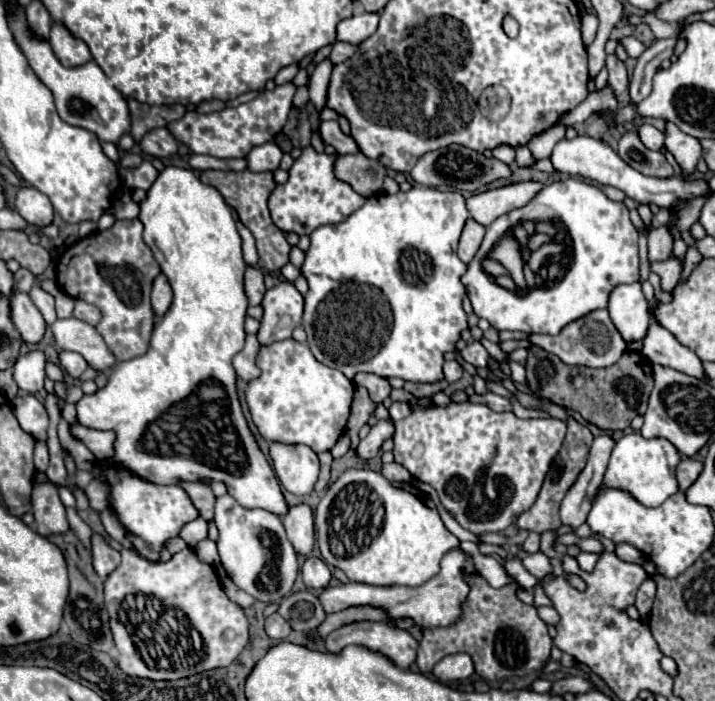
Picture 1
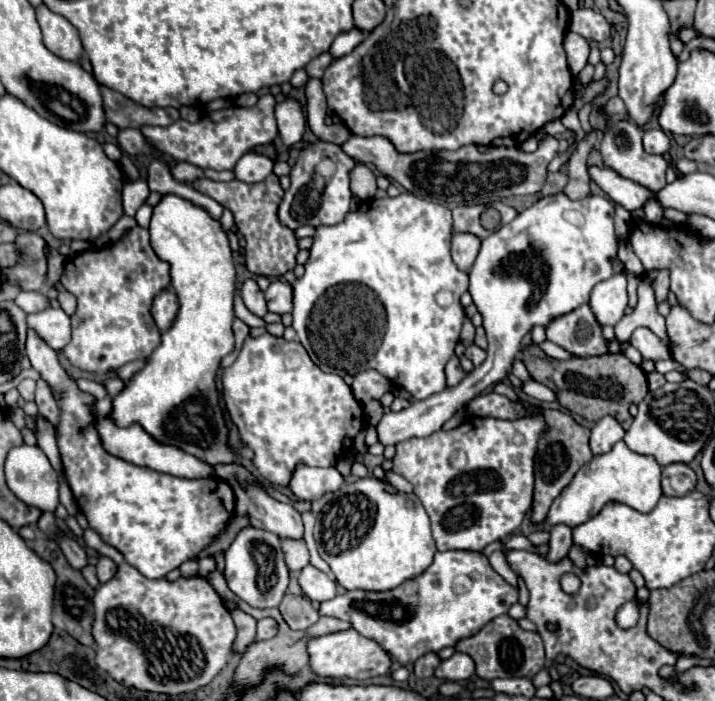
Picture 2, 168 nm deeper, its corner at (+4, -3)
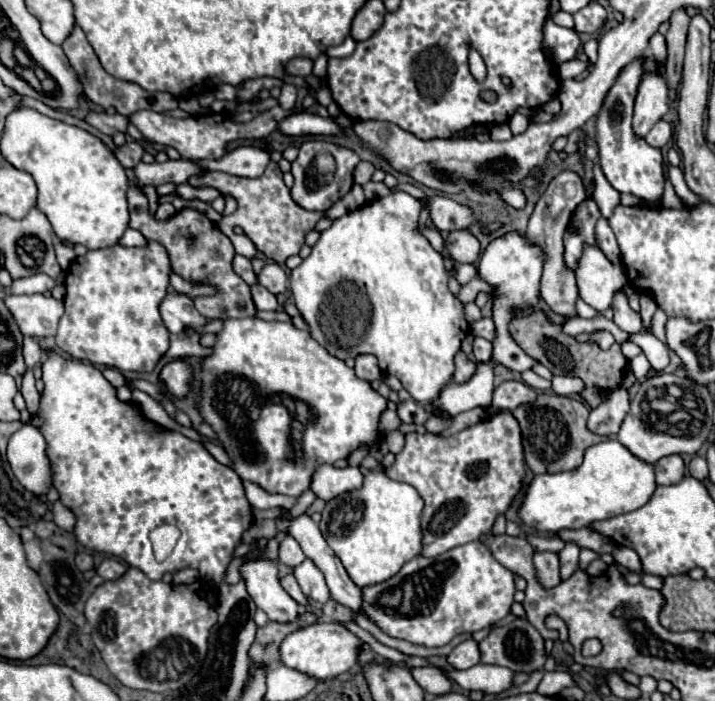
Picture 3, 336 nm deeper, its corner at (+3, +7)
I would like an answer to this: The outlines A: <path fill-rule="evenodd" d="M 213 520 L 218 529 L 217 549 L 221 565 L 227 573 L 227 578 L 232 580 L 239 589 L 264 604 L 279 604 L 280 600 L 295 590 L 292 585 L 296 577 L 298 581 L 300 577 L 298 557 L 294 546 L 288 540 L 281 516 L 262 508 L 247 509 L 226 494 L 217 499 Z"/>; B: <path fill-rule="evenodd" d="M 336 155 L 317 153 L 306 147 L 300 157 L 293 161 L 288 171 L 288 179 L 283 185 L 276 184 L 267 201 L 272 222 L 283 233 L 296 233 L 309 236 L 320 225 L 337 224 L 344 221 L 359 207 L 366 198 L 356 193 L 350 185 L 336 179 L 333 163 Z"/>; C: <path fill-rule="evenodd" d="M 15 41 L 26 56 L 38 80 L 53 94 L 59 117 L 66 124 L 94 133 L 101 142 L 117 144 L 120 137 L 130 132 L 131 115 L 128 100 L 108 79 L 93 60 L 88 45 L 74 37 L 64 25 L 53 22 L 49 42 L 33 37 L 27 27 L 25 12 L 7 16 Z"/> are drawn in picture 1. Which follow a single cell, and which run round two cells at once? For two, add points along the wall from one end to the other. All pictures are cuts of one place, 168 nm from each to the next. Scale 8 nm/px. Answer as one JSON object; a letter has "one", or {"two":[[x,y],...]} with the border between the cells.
{"A":"one","B":"one","C":{"two":[[49,42],[53,54],[66,66],[79,66],[89,60],[93,60]]}}

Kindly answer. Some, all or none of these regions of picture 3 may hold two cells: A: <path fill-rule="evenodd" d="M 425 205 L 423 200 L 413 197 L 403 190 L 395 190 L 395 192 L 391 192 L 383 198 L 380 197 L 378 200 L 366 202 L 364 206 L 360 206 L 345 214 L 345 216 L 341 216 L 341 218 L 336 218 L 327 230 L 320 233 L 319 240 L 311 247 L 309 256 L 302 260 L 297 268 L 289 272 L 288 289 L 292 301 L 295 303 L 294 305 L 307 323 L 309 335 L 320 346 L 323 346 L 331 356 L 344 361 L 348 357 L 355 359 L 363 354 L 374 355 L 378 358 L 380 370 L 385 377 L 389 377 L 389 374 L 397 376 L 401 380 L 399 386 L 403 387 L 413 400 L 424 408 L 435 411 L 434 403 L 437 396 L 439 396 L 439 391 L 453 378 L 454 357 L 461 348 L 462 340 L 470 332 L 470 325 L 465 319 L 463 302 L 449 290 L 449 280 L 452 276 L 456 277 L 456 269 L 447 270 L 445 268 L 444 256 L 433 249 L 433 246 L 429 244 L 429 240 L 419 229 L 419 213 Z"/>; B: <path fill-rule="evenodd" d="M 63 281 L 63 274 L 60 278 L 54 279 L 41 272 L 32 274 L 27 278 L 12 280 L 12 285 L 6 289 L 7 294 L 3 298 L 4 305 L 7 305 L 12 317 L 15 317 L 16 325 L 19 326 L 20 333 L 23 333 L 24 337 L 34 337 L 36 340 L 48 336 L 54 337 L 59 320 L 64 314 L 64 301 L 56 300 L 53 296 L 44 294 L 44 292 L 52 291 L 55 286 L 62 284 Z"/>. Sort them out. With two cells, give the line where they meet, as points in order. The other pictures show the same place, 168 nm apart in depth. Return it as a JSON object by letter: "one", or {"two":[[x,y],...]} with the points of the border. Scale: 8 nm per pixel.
{"A":"one","B":{"two":[[43,293],[25,293],[7,294]]}}

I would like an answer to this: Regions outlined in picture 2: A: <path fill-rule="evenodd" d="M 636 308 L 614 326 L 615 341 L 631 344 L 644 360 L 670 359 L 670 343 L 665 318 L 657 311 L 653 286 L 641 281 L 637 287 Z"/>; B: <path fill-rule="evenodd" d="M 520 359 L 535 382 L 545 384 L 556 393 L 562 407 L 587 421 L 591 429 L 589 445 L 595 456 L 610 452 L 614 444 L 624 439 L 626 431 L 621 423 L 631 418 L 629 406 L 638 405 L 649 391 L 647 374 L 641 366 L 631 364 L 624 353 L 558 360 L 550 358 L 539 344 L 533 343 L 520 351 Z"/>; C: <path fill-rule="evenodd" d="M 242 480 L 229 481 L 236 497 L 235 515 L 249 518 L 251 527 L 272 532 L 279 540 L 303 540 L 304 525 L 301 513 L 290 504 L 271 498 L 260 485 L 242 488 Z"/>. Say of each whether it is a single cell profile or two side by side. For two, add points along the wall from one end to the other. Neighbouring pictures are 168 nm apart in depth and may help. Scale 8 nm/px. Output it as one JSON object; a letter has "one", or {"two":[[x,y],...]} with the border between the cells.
{"A":{"two":[[628,341],[631,332],[636,327],[645,326],[670,349]]},"B":{"two":[[621,422],[613,415],[606,414],[589,424]]},"C":"one"}

